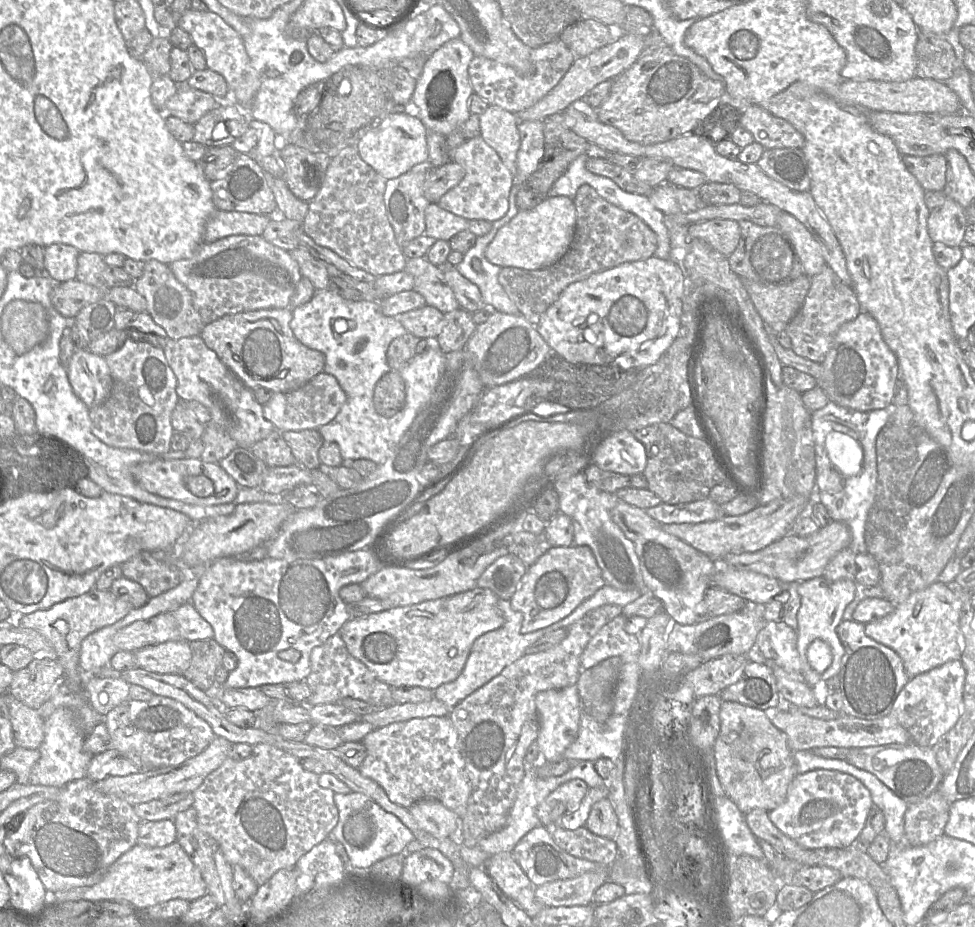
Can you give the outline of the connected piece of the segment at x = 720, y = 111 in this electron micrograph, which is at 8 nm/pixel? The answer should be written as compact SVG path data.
M724 99L693 130L693 134L706 137L712 144L717 144L729 136L740 126L741 111Z

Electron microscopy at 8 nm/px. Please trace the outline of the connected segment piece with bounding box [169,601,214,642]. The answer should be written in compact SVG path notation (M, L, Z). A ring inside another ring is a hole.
M191 601L169 612L173 614L178 624L182 640L192 642L213 638L211 625L202 618Z

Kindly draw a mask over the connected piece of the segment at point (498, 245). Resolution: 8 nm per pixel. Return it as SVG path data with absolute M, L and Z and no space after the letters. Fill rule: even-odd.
M567 196L545 197L530 210L519 210L515 217L497 231L485 251L486 258L500 267L526 270L547 268L569 250L576 225L574 201Z

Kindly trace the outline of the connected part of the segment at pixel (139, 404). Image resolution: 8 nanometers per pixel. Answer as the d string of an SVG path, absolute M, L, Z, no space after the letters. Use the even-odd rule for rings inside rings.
M127 339L120 349L118 349L117 351L111 354L104 356L104 358L111 373L112 388L111 388L110 395L105 400L105 402L103 402L99 406L89 409L89 417L91 420L91 431L93 435L96 436L101 442L105 443L106 445L115 448L127 448L127 449L133 449L133 450L138 450L138 451L153 453L153 454L163 454L169 452L171 450L170 440L174 432L171 425L171 414L176 404L179 401L179 397L176 393L177 380L171 367L169 366L166 360L163 349L157 348L148 342L141 342L132 339Z

